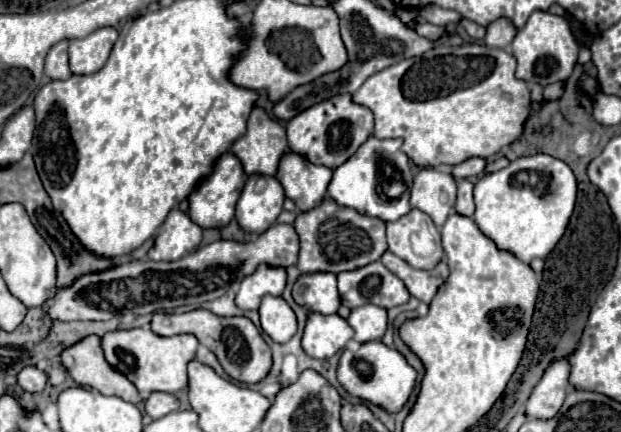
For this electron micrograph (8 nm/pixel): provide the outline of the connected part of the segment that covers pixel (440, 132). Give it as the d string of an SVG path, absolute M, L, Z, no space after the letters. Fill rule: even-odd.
M441 45L427 51L423 57L403 59L375 75L371 75L359 91L353 93L353 101L365 105L375 115L375 137L401 137L405 141L403 151L419 167L441 167L457 165L469 157L491 157L501 147L511 145L523 133L525 121L531 115L531 91L525 81L515 77L515 65L511 53L505 49L493 49L487 45ZM411 69L411 83L407 99L403 93L405 73Z

